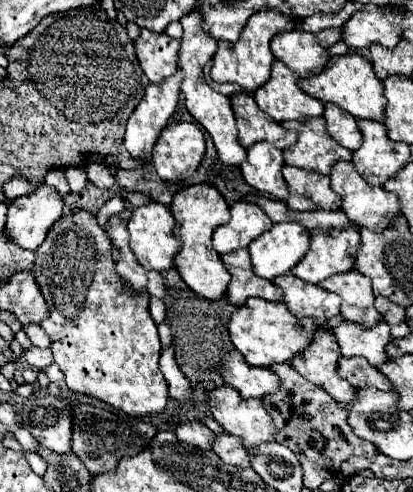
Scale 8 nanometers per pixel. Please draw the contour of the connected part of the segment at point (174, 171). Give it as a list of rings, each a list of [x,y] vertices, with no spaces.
[[[170,124],[158,138],[152,164],[164,182],[184,182],[204,158],[204,134],[196,124]]]

